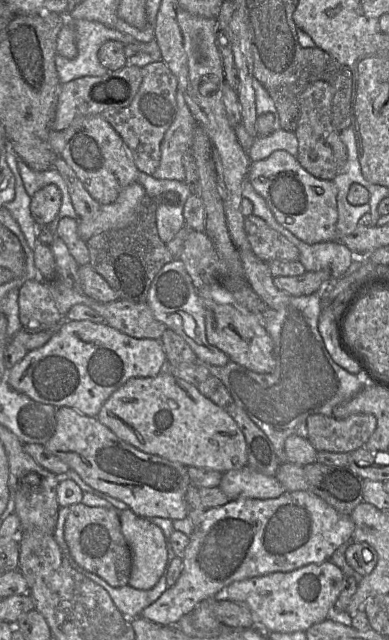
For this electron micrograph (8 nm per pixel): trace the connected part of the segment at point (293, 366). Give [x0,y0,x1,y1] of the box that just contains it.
[198,289,368,464]

